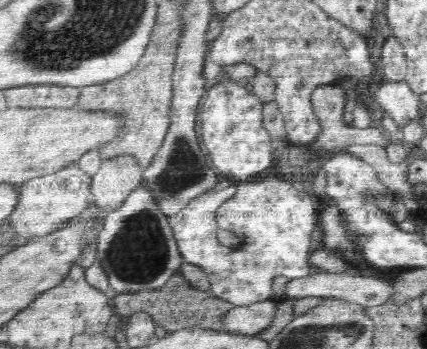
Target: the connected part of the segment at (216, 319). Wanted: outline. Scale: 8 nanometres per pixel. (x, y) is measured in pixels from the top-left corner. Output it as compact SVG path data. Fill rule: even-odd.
M177 272L157 290L144 290L136 293L118 294L113 298L116 319L133 316L135 312L145 312L152 316L157 326L164 328L167 333L173 333L186 328L213 329L223 331L223 316L234 306L230 302L217 298L209 291L200 291L193 288L189 281Z

